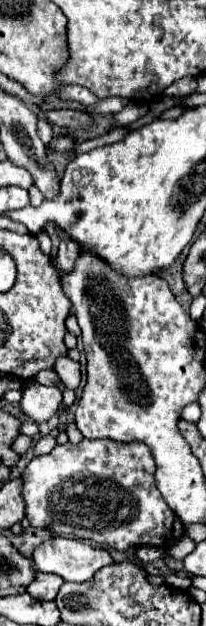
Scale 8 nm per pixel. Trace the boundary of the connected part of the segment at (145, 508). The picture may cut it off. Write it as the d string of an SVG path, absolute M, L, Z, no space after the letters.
M82 440L80 444L58 444L50 454L44 456L36 456L22 472L22 498L26 502L26 518L30 520L30 524L34 528L46 528L46 530L56 530L60 536L74 536L74 538L82 538L82 540L94 540L98 544L116 548L116 550L128 550L130 546L158 546L162 550L168 550L170 546L174 546L182 536L184 536L184 524L178 520L178 516L166 506L162 494L158 492L156 484L154 484L154 458L150 454L150 448L142 442L130 442L130 444L122 444L122 442L114 442L114 440Z

